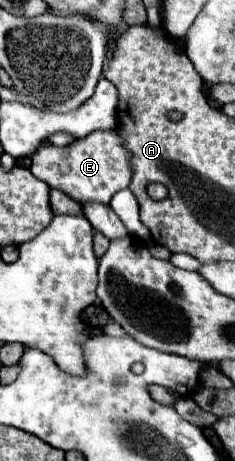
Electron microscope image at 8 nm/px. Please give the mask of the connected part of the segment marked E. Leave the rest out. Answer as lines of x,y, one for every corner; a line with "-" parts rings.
117,130
95,132
83,140
75,140
65,148
57,148
53,144
43,144
31,156
31,174
43,180
49,188
57,188
65,192
79,204
97,202
109,206
115,192
123,190
131,182
131,168
127,164
129,152
123,148

